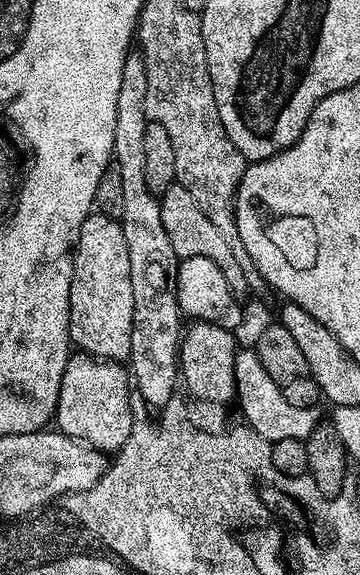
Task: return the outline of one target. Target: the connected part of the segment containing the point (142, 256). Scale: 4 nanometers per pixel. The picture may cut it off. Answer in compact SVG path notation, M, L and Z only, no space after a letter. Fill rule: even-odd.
M129 52L126 63L122 67L122 84L118 86L118 119L114 119L114 147L112 148L111 160L118 167L119 173L122 175L122 215L118 219L122 231L126 235L126 251L130 251L130 287L134 287L134 319L132 320L132 330L130 331L130 355L128 356L126 365L130 370L131 380L134 382L134 389L141 399L144 400L148 407L162 407L168 399L173 389L178 385L178 358L180 355L180 343L182 338L182 314L180 311L180 300L176 294L176 271L178 268L178 258L174 251L173 245L170 244L170 235L166 235L166 227L162 223L162 211L160 210L160 202L157 194L150 191L150 187L146 187L146 127L149 125L148 116L146 115L146 63L139 52Z

